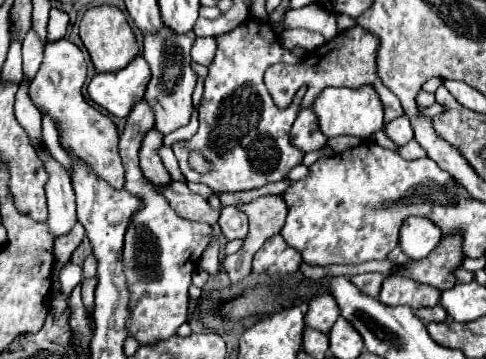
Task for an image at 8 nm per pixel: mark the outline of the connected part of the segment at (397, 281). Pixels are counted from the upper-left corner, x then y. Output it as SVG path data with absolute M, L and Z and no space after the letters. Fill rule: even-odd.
M389 275L383 281L379 301L385 305L409 305L411 309L435 307L439 303L441 291L431 285L423 285L405 277Z

